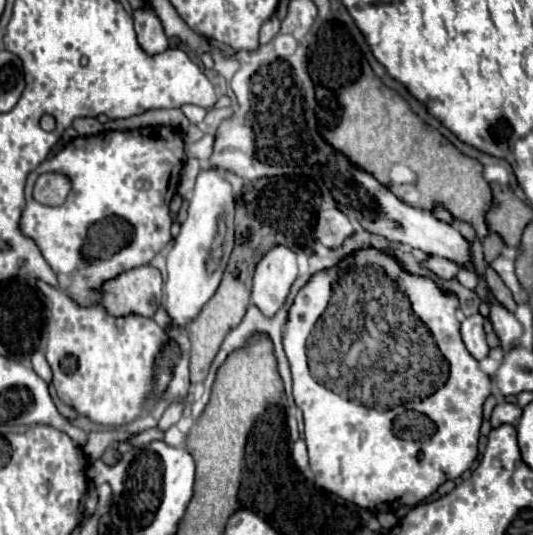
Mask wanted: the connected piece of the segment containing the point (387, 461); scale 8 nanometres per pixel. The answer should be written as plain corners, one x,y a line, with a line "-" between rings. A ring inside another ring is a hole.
372,247
361,249
350,257
350,261
356,261
356,268
368,264
375,271
382,271
387,280
398,283
404,295
412,299
412,311
416,311
416,316
432,331
432,337
448,359
452,371
448,383
440,387
436,395
420,403
392,409
384,415
368,411
368,407
348,403
344,397
332,395
328,387
320,387
308,371
306,339
316,319
320,319
328,306
334,276
333,269
318,272
296,295
284,329
284,351
294,379
292,395
304,413
310,469
316,475
318,487
332,491
358,507
376,507
376,511
400,505
414,507
426,501
444,481
460,477
472,465
478,453
482,407
490,397
492,379
480,369
478,361
466,351
460,339
460,323
456,321
458,299
454,295
444,295
426,277
404,273
399,262
381,250
-
416,415
424,415
428,421
416,423

